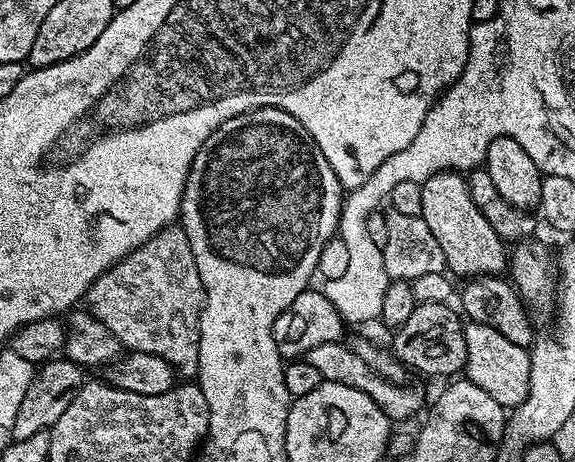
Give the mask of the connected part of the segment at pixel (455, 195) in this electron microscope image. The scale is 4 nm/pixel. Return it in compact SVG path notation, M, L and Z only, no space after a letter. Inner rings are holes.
M449 171L430 175L430 179L422 182L422 211L419 216L426 223L426 227L430 227L434 239L438 239L438 247L442 247L444 264L457 278L495 277L509 268L510 253L506 248L506 242L498 235L498 231L494 231L494 227L490 227L490 222L482 215L482 211L478 211L474 199L470 199L467 180L459 172Z

